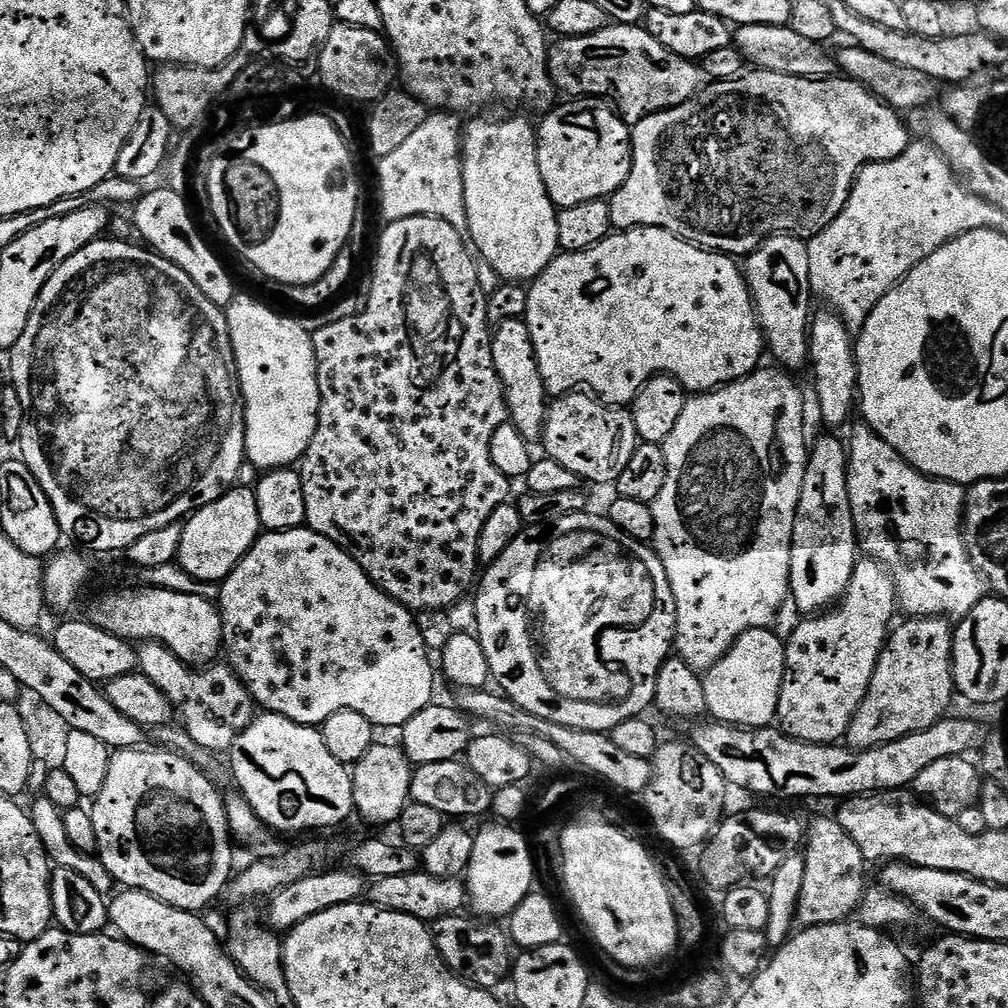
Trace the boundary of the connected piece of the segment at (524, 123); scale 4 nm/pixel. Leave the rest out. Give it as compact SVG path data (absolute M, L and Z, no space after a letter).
M472 120L463 129L463 169L465 210L468 215L467 235L476 243L475 251L500 275L504 282L531 282L550 266L560 252L558 211L546 194L538 170L536 134L538 128L528 120Z

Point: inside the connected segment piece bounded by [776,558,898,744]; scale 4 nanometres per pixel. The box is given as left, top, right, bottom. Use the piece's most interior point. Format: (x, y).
(831, 656)

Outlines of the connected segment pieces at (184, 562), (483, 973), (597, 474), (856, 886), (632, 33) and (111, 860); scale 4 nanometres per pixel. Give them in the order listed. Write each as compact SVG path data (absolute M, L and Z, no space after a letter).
M233 487L214 502L197 508L183 521L182 542L176 551L176 560L186 574L196 580L222 582L238 566L238 562L250 550L250 546L261 535L256 493L251 487Z
M457 914L431 921L430 931L434 938L434 946L446 962L448 971L455 972L478 988L489 990L495 989L494 986L499 980L507 981L514 963L514 952L510 947L507 931L496 924L499 923L485 922L468 914Z
M580 390L553 399L547 405L542 435L547 459L566 466L566 470L579 476L581 481L615 485L622 470L626 470L626 462L630 462L637 443L631 411L623 407L609 406Z
M820 816L806 832L806 847L802 855L806 862L806 878L802 882L802 894L798 909L801 925L839 924L853 915L854 909L864 897L864 867L866 861L858 842L842 830L839 819Z
M612 22L589 36L569 36L555 42L548 52L546 69L553 85L572 98L607 98L629 122L689 100L702 84L701 69L693 61L666 50L640 24Z
M121 748L113 751L110 755L110 766L106 774L106 782L102 782L102 790L91 801L90 811L94 818L94 834L98 838L96 852L100 861L110 870L113 881L117 885L128 890L145 892L162 902L166 902L175 908L181 908L187 912L199 913L200 908L207 906L211 900L221 899L222 893L227 889L228 881L232 879L232 853L234 851L233 841L230 839L228 830L228 819L224 809L224 796L222 792L212 785L212 780L204 772L199 772L190 761L184 756L179 756L176 752L163 752L160 748L152 748L149 752L144 752L140 748Z

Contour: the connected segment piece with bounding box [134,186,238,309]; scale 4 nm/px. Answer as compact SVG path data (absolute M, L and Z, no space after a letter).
M161 186L153 192L145 191L134 205L136 211L136 228L145 245L158 256L165 256L174 266L178 266L214 302L218 307L227 309L228 305L236 299L238 289L228 273L228 268L212 253L212 248L200 237L192 216L188 213L188 204L181 193L175 192L172 188Z

